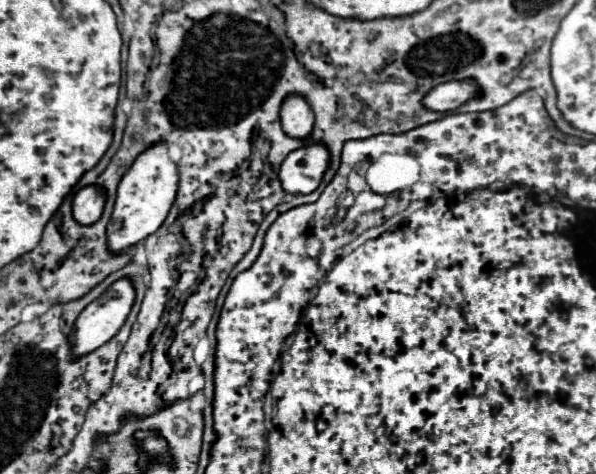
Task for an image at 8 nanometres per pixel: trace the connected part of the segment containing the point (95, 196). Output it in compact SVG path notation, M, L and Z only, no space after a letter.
M95 185L83 187L73 197L73 219L81 225L93 225L101 217L103 205L105 205L103 189L99 189Z

